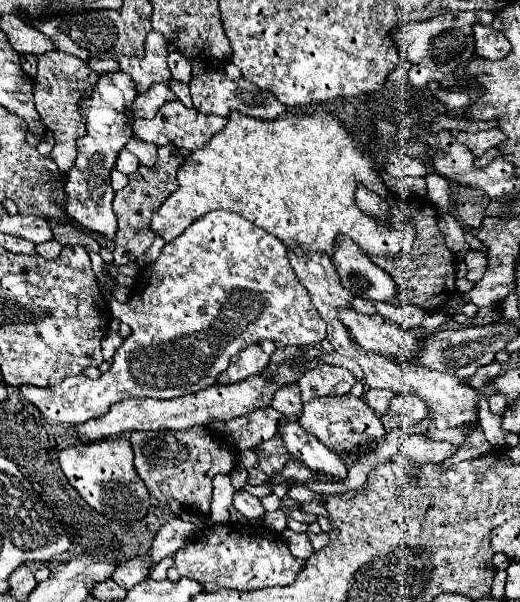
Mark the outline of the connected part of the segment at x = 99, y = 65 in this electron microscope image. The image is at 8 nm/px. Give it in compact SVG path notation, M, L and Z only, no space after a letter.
M90 60L88 66L94 70L94 72L110 72L110 70L118 70L118 62L116 60Z

